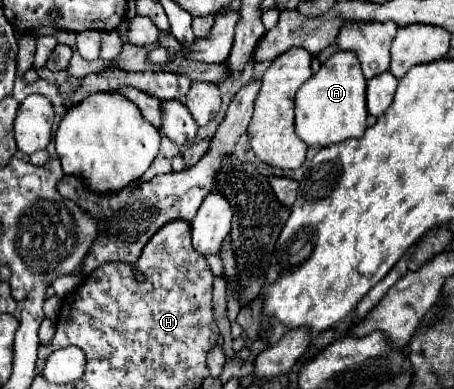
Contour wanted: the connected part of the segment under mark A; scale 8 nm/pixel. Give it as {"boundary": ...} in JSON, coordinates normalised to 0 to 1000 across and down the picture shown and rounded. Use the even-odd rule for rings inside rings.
{"boundary":[[[749,129],[731,139],[696,190],[687,190],[652,237],[652,344],[678,375],[727,375],[758,365],[767,355],[793,355],[806,334],[806,201],[797,195],[797,175],[789,149],[771,129]]]}

